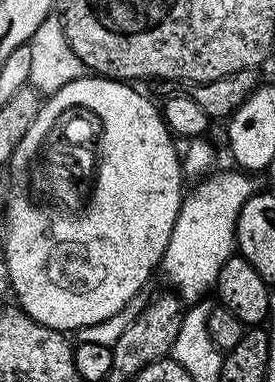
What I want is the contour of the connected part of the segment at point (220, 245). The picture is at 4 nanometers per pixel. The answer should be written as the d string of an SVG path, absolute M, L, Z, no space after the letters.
M230 168L224 174L211 174L204 182L186 191L183 203L179 205L179 215L173 224L169 244L163 253L161 274L167 277L172 291L184 303L190 304L198 298L212 293L221 268L236 253L235 229L237 216L249 200L257 193L257 186L250 173Z

